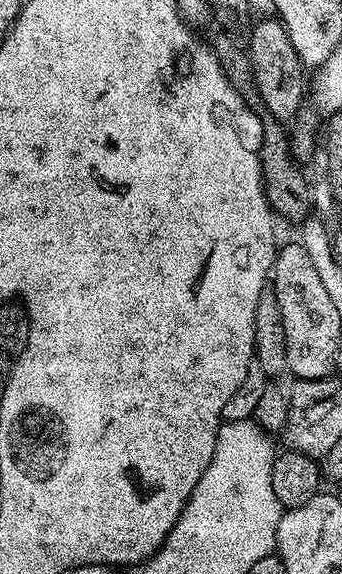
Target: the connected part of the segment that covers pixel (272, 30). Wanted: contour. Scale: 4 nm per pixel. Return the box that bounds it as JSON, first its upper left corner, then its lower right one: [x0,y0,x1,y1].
[249,16,305,123]

